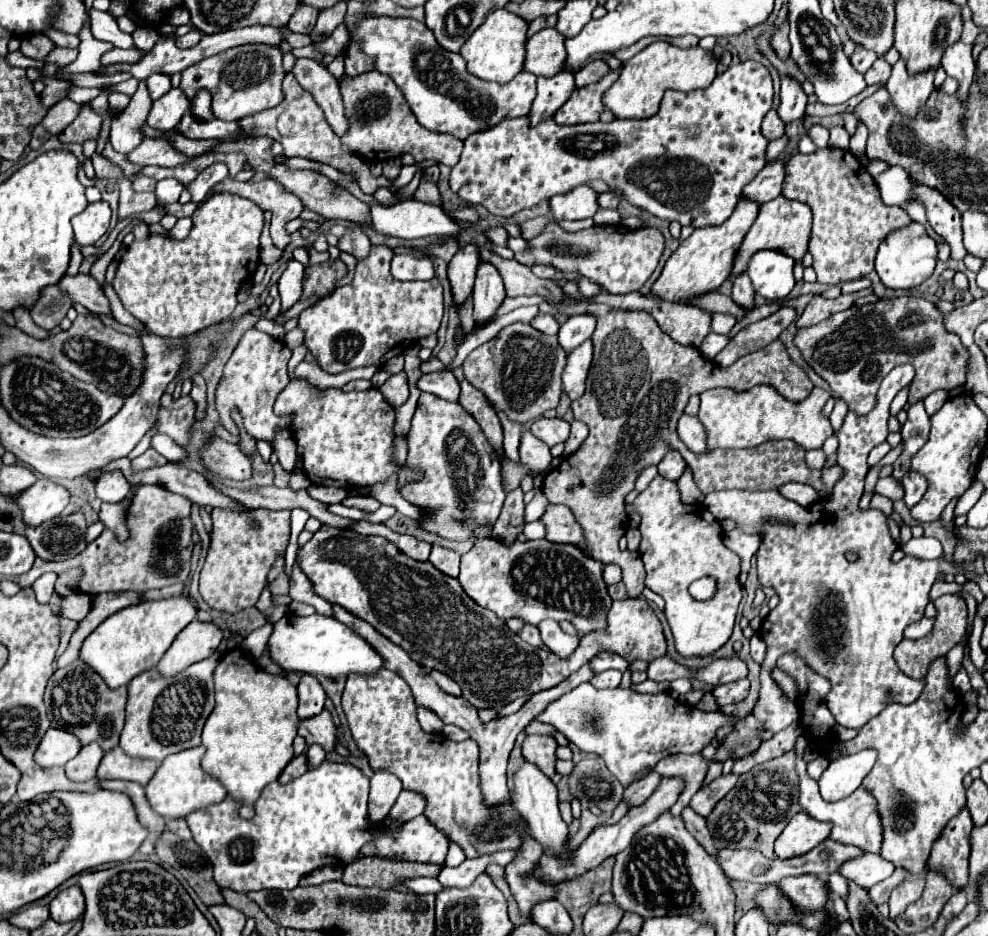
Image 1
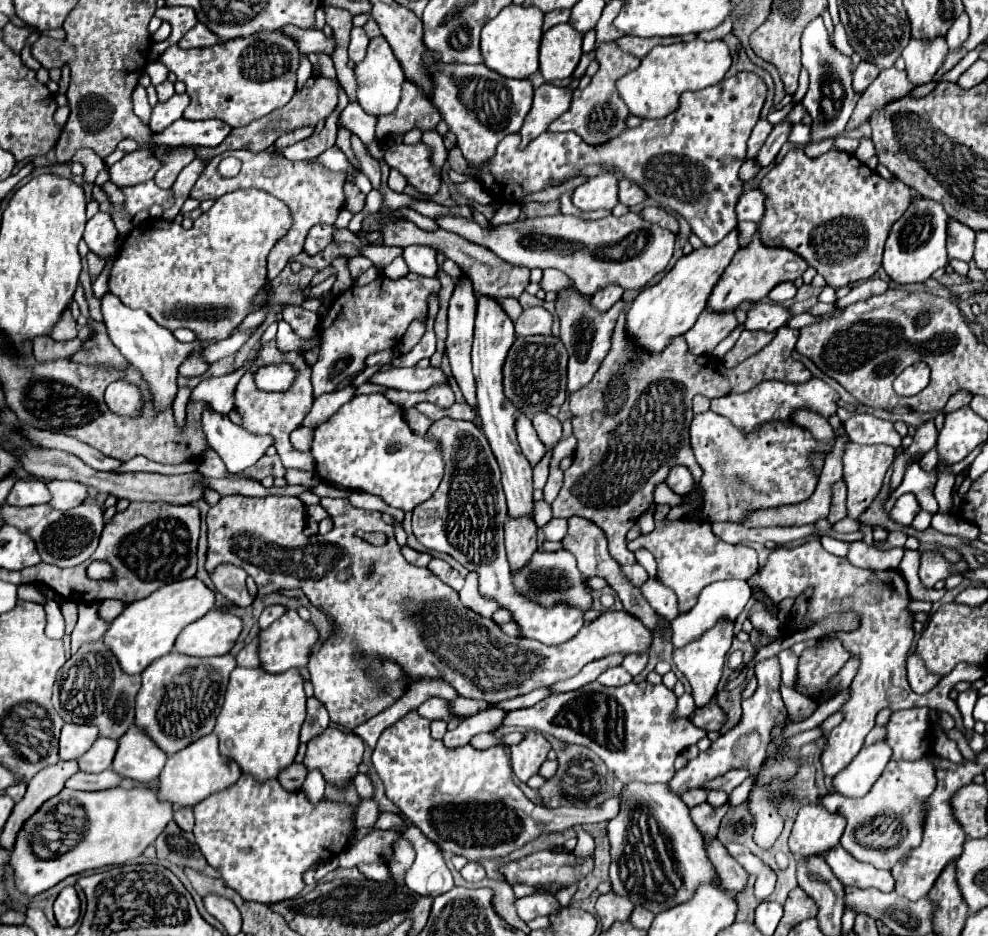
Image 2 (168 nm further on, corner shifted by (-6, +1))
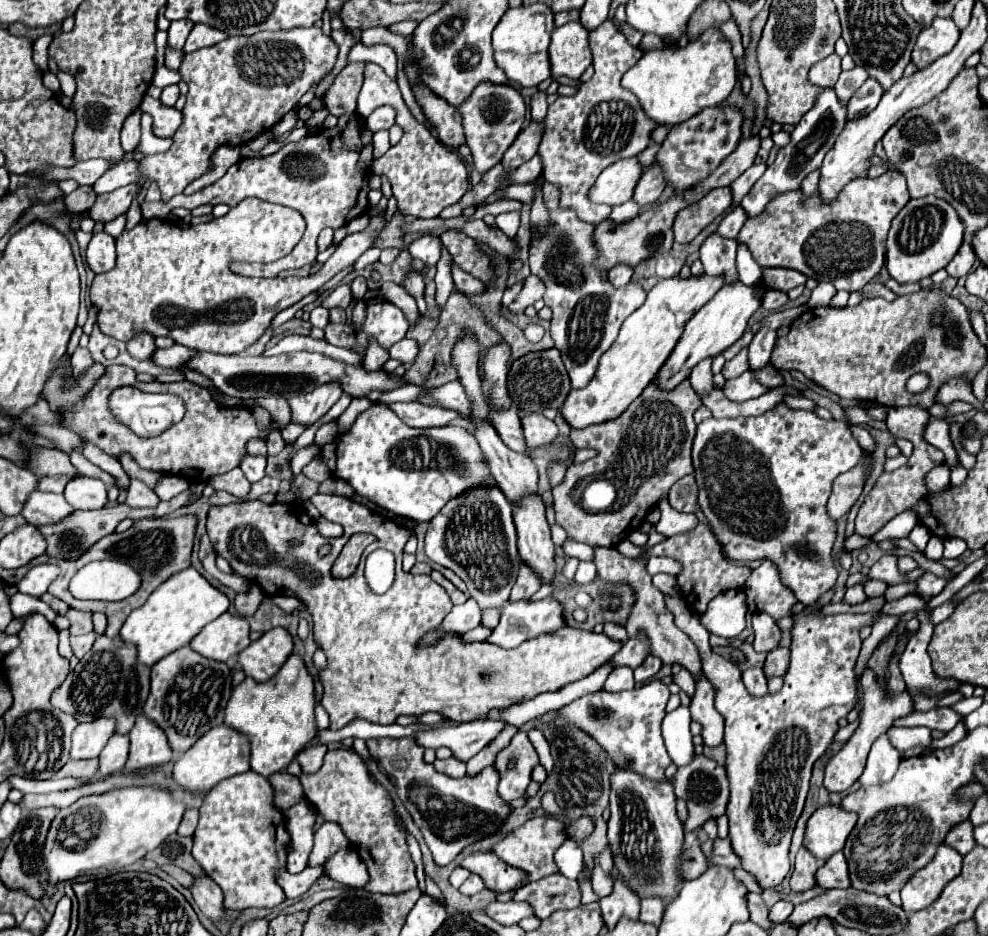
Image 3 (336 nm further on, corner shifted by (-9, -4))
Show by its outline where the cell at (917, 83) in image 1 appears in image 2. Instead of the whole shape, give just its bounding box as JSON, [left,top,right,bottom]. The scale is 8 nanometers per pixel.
[901,38,949,86]

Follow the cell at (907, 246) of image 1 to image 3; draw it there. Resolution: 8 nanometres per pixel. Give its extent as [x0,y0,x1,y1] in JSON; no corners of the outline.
[886,195,964,283]

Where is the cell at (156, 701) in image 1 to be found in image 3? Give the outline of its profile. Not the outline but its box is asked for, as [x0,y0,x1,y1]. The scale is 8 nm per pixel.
[144,647,232,753]

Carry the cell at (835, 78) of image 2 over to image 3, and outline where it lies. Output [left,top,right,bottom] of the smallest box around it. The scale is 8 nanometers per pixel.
[740,89,846,217]

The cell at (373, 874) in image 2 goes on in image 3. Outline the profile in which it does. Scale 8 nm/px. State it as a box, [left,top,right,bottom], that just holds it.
[324,847,368,889]

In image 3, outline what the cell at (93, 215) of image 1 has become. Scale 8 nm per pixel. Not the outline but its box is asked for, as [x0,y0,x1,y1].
[86,231,116,273]

